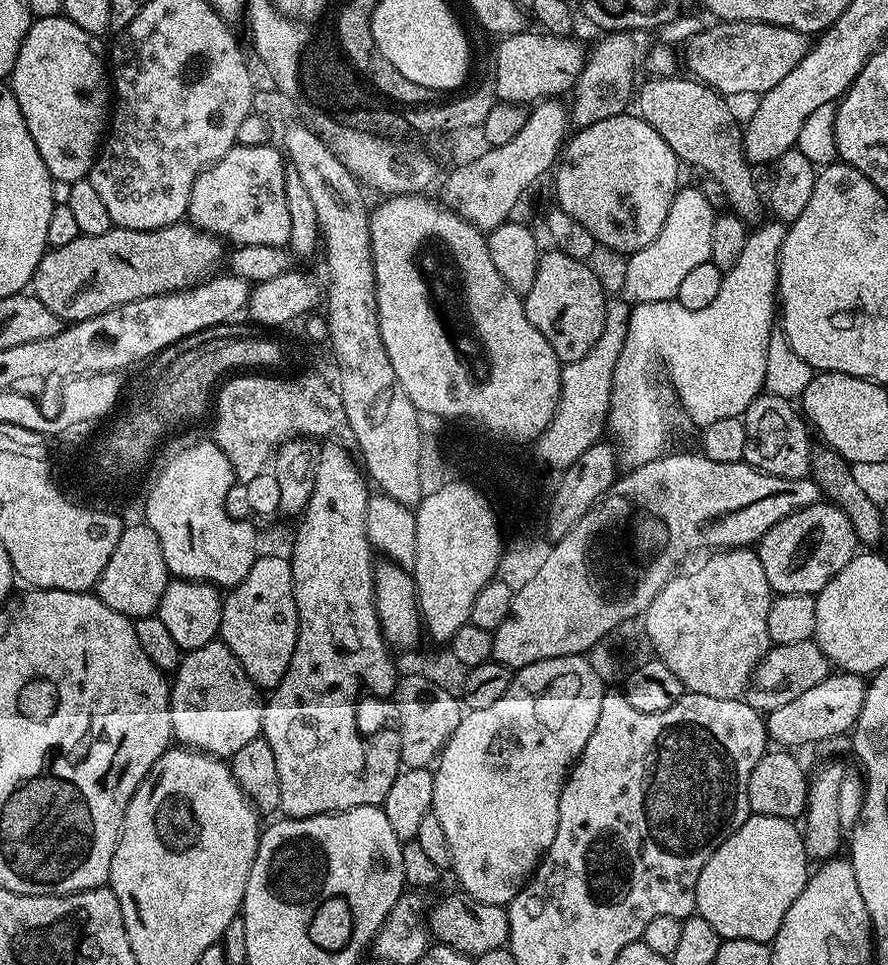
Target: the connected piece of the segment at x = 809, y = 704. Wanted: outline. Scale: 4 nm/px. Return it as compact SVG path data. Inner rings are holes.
M833 671L824 681L791 699L786 706L767 713L769 741L784 750L797 750L803 744L819 746L822 738L830 738L833 734L851 733L858 714L862 714L867 689L865 677L855 676L853 672Z

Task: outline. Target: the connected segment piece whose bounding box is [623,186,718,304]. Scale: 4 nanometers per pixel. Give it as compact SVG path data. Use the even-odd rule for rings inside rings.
M681 187L674 202L670 202L670 214L666 214L666 222L662 230L658 230L658 238L654 238L650 246L627 257L623 295L636 304L675 300L678 285L686 279L686 273L694 270L694 266L702 266L702 262L710 260L710 237L717 215L717 209L712 209L702 189Z

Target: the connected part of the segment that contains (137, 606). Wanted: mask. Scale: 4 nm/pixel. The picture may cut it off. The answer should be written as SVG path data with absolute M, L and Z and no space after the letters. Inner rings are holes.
M147 522L139 523L129 523L125 527L94 589L95 595L106 602L110 610L118 610L118 614L129 618L153 615L160 607L162 594L170 579L168 567L162 558L162 542L158 542L158 534L154 534Z

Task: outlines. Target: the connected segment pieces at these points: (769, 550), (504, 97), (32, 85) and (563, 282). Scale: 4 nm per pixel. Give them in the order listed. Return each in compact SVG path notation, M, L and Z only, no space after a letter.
M831 502L811 504L786 518L782 518L758 541L758 555L762 562L762 570L766 574L766 582L772 587L773 593L785 596L786 594L802 594L812 596L820 592L858 554L858 541L851 519L843 508Z
M525 30L499 41L494 83L497 101L528 106L545 98L560 98L563 92L571 93L576 79L582 74L586 48L572 40L571 35L554 36L543 30L535 31Z
M62 14L42 16L33 19L14 62L10 77L12 93L14 98L18 98L22 118L26 118L26 130L30 130L30 138L34 138L34 146L38 146L38 154L42 154L42 162L46 162L46 170L56 182L87 177L110 120L110 76L106 68L104 72L100 43L97 37L82 30L82 26L74 26L74 22Z
M555 250L545 251L538 262L538 274L534 274L534 286L530 286L530 290L523 293L522 296L526 318L530 318L530 323L534 325L534 330L538 330L542 334L542 338L546 338L546 342L550 342L550 346L554 350L554 354L559 358L561 365L578 362L583 355L590 352L594 344L598 342L598 338L602 336L602 326L603 322L606 321L608 300L606 299L606 295L604 296L604 288L600 285L600 280L596 277L595 270L592 269L590 265L591 263L579 260L578 258L570 258L570 254L562 254Z

